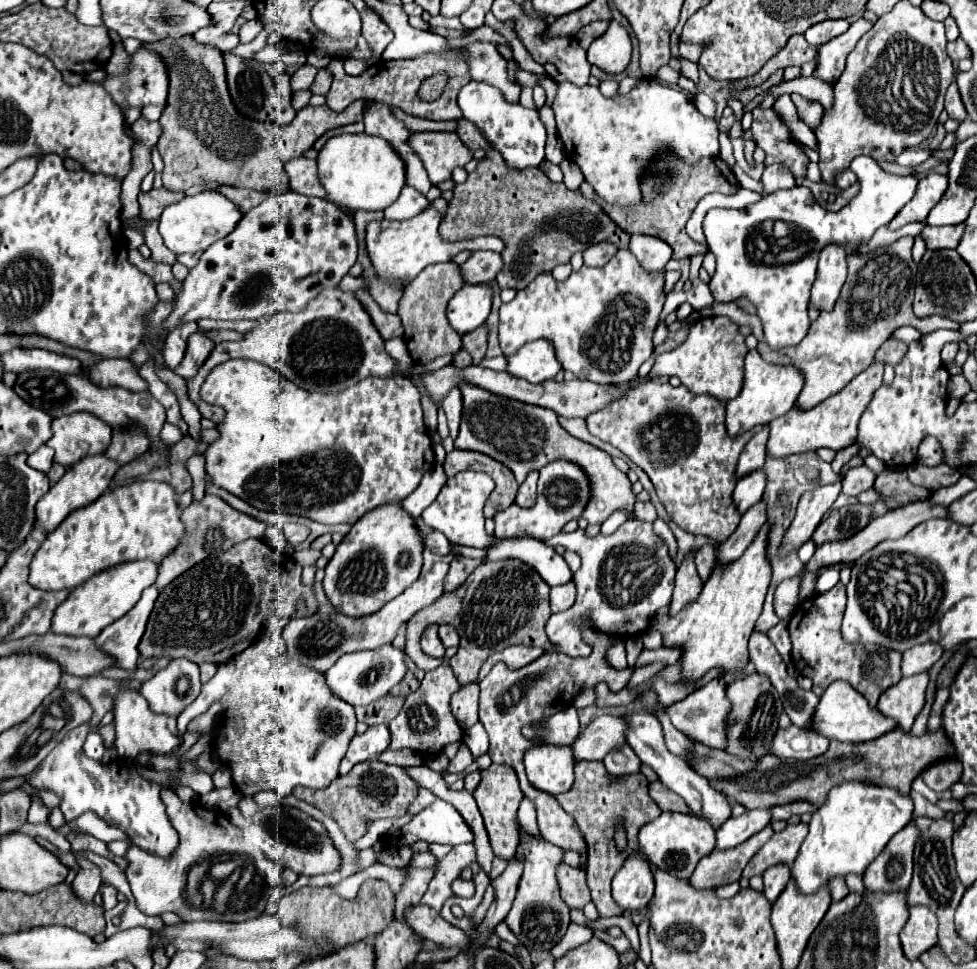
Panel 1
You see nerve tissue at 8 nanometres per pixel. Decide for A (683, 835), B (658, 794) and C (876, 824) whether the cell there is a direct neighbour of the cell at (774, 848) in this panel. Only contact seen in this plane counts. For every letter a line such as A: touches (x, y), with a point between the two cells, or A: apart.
A: apart
B: apart
C: touches (801, 844)

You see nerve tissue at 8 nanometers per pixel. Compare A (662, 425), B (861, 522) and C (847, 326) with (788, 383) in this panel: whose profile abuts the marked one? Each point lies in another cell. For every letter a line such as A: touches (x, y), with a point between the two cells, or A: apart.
A: touches (742, 431)
B: apart
C: touches (786, 363)

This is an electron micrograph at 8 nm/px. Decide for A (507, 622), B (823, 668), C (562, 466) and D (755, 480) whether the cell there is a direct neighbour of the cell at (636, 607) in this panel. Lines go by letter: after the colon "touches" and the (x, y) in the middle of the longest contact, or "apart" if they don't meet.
A: touches (546, 633)
B: apart
C: touches (551, 536)
D: apart

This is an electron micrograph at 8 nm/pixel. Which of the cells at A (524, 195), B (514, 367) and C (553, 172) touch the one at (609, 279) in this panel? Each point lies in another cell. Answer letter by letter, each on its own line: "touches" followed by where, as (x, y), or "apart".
A: touches (533, 279)
B: touches (540, 339)
C: apart

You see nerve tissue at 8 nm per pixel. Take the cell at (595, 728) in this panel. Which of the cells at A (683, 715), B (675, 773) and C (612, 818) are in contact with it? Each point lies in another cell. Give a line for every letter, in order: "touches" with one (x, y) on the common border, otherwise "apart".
A: apart
B: touches (624, 730)
C: touches (588, 760)

